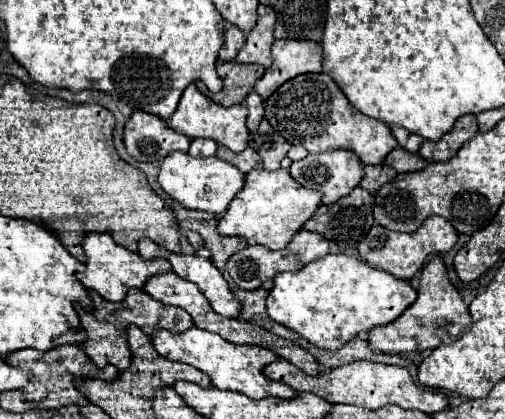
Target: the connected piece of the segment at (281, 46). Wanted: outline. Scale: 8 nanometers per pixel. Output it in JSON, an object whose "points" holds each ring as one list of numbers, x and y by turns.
{"points":[[276,40,272,44,272,66,256,82,254,92,266,100,280,84,304,74,322,70,322,48,310,40]]}

